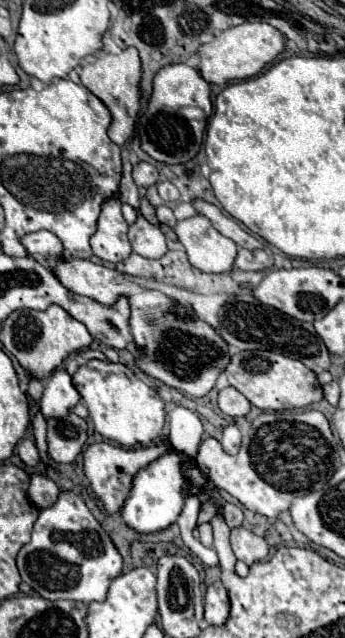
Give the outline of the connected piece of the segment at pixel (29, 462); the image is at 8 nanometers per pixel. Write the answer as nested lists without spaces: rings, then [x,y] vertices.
[[[19,441],[17,453],[27,467],[35,467],[39,463],[39,453],[37,453],[37,447],[35,447],[35,441]]]

